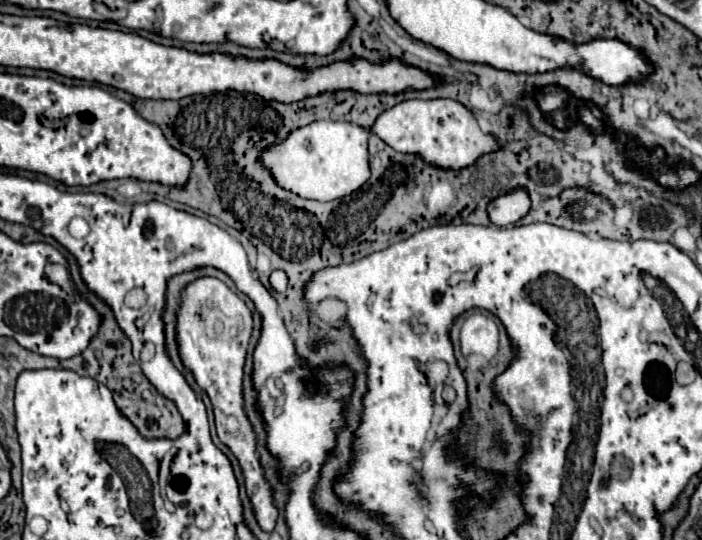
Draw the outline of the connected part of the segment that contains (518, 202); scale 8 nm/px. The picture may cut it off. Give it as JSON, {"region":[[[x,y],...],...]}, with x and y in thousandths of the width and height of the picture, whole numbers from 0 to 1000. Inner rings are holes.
{"region":[[[746,352],[729,356],[729,363],[712,363],[695,378],[695,400],[707,419],[726,419],[738,411],[755,389],[755,370]]]}

